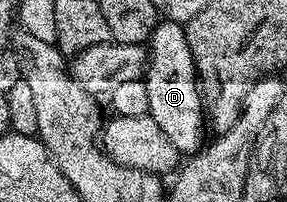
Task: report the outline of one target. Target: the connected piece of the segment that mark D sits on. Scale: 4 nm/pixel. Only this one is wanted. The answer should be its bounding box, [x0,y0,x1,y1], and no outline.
[143,20,206,154]

